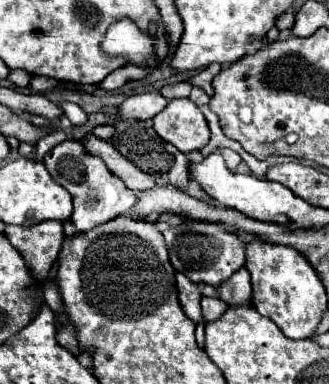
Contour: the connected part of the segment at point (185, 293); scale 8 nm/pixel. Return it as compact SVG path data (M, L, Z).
M176 274L176 284L178 284L178 298L180 298L180 306L182 306L184 314L194 324L202 324L204 322L204 316L200 310L202 294L200 294L198 286L194 282L190 282L184 274Z

